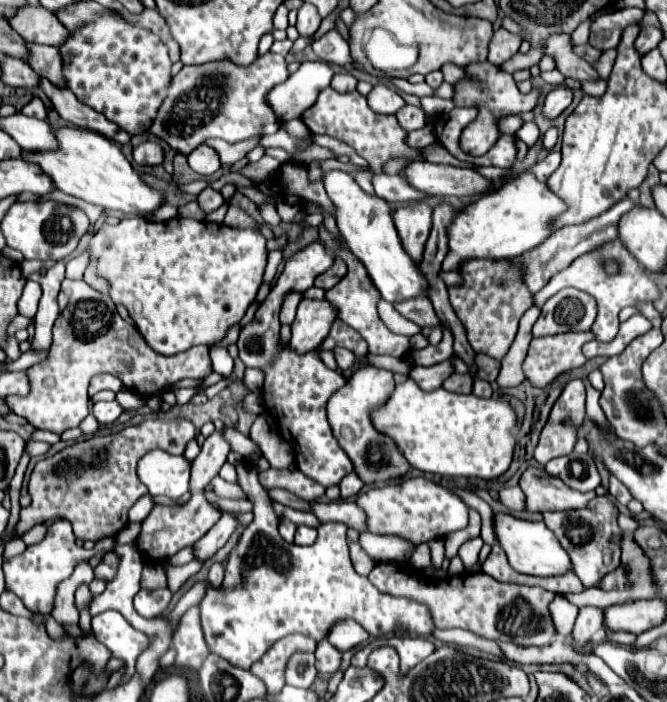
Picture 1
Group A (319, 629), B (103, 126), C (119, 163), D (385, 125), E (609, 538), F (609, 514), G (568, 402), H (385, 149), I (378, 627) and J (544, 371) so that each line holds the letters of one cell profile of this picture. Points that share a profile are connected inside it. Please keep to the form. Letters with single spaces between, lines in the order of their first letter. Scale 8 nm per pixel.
A I
B
C
D H
E F
G
J

